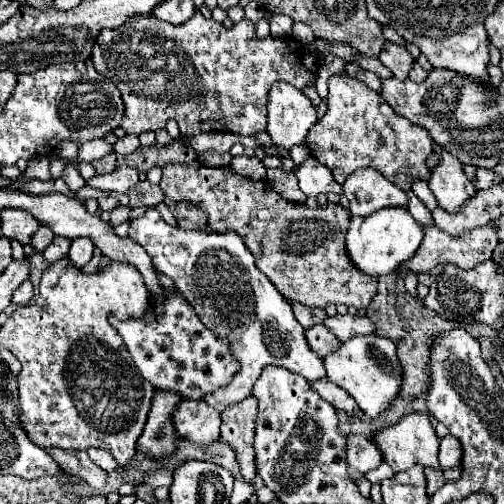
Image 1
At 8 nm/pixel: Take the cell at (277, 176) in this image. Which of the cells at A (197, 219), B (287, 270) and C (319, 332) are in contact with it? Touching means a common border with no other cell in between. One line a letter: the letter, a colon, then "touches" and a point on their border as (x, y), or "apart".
A: apart
B: touches (280, 194)
C: apart

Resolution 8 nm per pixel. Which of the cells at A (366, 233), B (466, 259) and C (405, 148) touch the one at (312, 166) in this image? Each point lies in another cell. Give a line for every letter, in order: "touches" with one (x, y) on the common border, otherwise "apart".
A: apart
B: apart
C: touches (327, 167)

